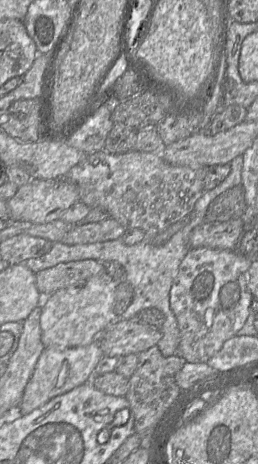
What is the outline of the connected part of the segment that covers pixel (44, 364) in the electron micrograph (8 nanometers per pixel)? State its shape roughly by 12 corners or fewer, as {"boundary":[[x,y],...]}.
{"boundary":[[97,341],[46,347],[17,408],[26,415],[90,382]]}

